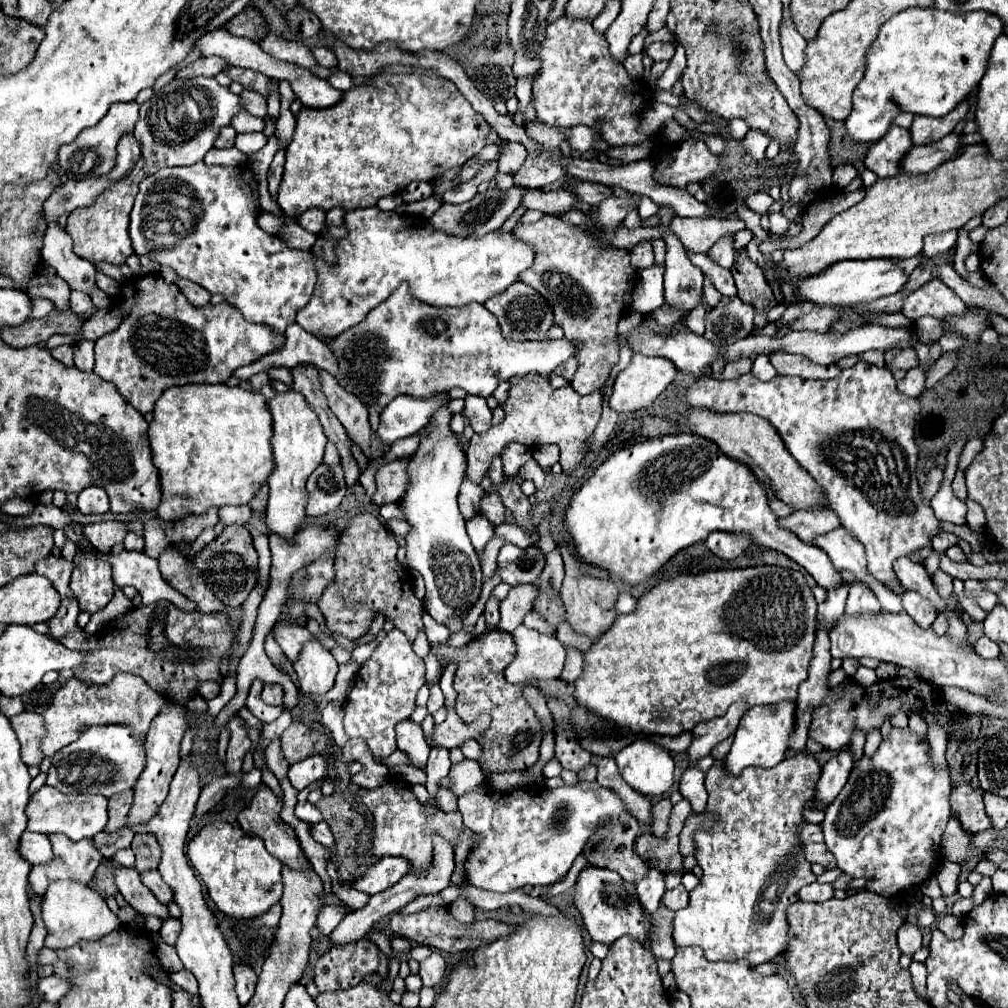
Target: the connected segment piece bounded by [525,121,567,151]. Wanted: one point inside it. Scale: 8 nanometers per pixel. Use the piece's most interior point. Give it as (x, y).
(548, 137)

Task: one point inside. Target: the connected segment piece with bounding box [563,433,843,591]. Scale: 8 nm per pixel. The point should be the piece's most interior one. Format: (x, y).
(646, 502)

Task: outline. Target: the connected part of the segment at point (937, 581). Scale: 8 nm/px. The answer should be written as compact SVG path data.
M937 571L935 575L933 575L933 585L937 587L937 591L939 591L939 595L943 597L943 599L949 599L951 597L951 593L953 593L953 579L945 573L945 571Z

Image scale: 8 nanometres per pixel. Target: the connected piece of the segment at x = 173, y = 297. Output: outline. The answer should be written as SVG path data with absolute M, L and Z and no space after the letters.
M161 275L135 277L123 283L117 295L117 307L123 311L121 325L95 341L95 373L105 381L115 383L119 393L139 411L153 411L155 401L167 387L187 383L225 383L233 371L241 365L249 365L259 357L283 347L285 337L275 335L269 327L255 325L243 319L243 315L231 303L193 307L175 283L165 283Z

